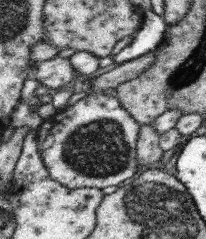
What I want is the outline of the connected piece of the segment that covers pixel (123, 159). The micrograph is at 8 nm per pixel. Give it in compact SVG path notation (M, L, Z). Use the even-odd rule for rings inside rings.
M89 93L74 105L48 117L36 129L36 140L47 174L53 180L70 189L89 187L102 190L105 187L119 186L122 181L131 179L140 172L136 158L136 141L141 128L141 124L123 109L122 103L116 97Z

